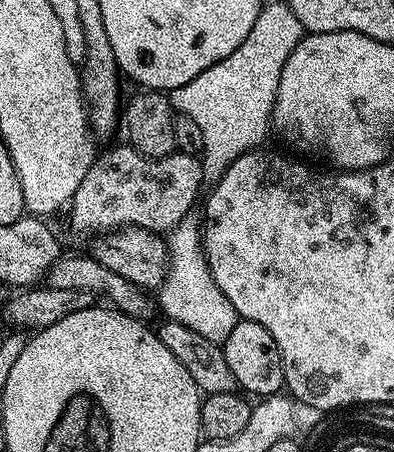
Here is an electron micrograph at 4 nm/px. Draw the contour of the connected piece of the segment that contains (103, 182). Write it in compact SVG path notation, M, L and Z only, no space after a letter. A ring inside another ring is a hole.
M122 143L106 153L96 154L95 163L89 168L87 175L83 175L83 183L79 183L72 201L67 206L69 225L77 233L83 232L84 229L112 231L133 225L136 229L147 229L151 233L165 235L192 214L189 212L192 211L193 203L201 191L201 181L203 182L203 174L200 156L174 151L166 157L145 157L135 151L132 145Z

